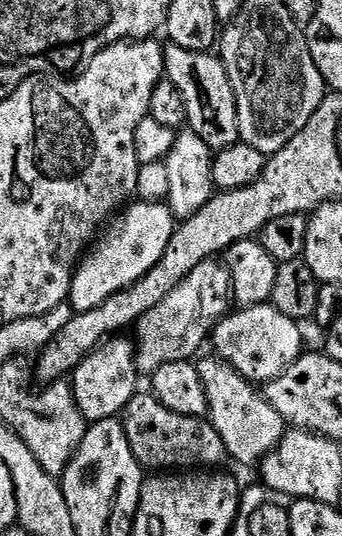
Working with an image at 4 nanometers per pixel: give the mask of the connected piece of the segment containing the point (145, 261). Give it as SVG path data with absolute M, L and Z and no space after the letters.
M135 200L105 230L106 241L99 240L78 262L68 298L75 313L92 311L114 293L119 293L121 289L127 289L129 285L139 281L157 263L160 255L164 255L175 228L176 218L171 213L169 204Z

